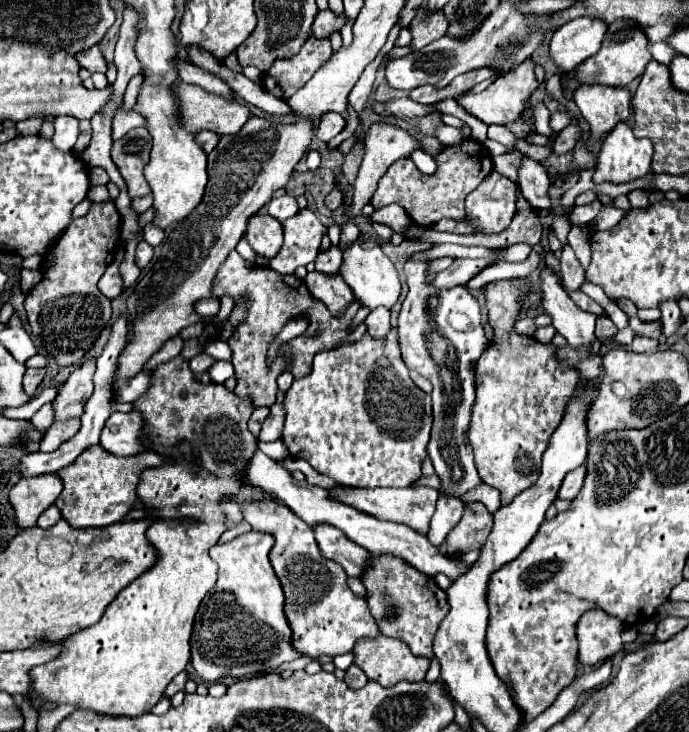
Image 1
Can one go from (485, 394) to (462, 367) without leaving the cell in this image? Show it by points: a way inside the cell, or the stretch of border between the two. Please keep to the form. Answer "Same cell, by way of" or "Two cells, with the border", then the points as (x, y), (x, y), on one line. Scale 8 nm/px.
Two cells, with the border (469, 430), (472, 407), (476, 400), (476, 363), (484, 354), (484, 351), (487, 351), (492, 346), (493, 342)

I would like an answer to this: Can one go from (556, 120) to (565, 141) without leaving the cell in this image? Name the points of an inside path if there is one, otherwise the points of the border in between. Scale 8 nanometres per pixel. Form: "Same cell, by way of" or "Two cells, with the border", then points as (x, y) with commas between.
Two cells, with the border (559, 132), (562, 131), (562, 129), (565, 129), (568, 125), (571, 125), (574, 121)

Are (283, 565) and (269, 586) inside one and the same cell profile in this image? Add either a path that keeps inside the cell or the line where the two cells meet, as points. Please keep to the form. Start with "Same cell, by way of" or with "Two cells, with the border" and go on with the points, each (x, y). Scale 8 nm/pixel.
Two cells, with the border (253, 530), (270, 534), (274, 538), (273, 547), (269, 552), (269, 560), (276, 575), (279, 577), (285, 593), (284, 609), (293, 633), (292, 636)

